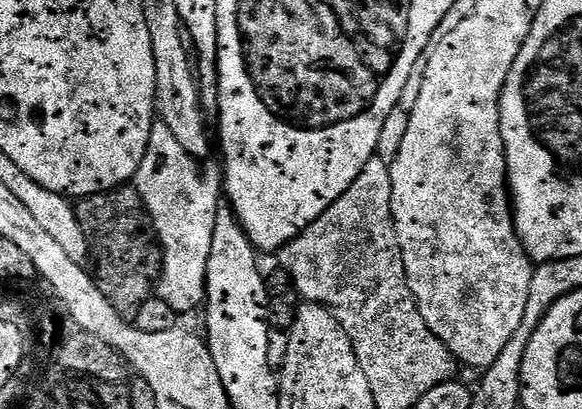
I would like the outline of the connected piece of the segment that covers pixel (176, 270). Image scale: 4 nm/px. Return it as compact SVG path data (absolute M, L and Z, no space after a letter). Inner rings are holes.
M156 122L150 128L150 141L144 158L138 163L138 173L134 175L132 187L142 201L143 209L152 225L152 231L162 249L162 275L156 285L157 299L168 302L175 314L201 309L206 299L206 271L208 254L212 254L212 230L217 212L214 196L206 189L202 176L198 173L199 161L183 151L172 138L168 126Z

